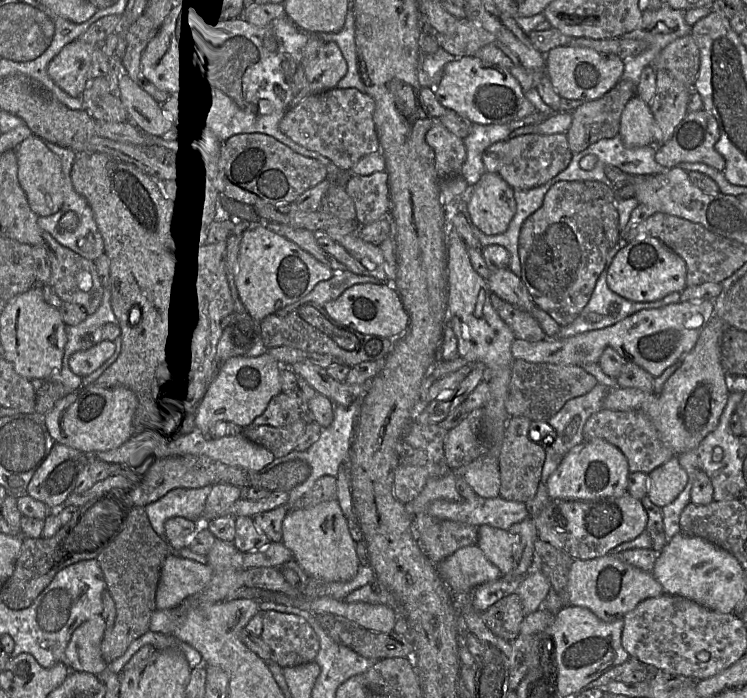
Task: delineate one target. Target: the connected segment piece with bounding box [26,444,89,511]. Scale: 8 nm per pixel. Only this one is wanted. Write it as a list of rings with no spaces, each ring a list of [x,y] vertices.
[[[55,444],[49,456],[34,473],[26,495],[43,502],[51,511],[57,511],[74,492],[88,463],[89,455]]]

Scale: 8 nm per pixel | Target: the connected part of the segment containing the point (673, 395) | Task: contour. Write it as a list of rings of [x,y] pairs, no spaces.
[[[715,314],[700,333],[692,350],[682,357],[681,366],[667,379],[660,394],[635,388],[610,388],[603,408],[643,412],[656,428],[661,441],[678,456],[696,448],[718,425],[729,396],[729,376],[720,360],[720,344],[726,324]]]

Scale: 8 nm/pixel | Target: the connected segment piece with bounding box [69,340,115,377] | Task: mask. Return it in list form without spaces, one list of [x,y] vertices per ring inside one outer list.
[[[103,340],[89,349],[72,354],[69,366],[74,374],[85,377],[97,370],[114,352],[114,342]]]

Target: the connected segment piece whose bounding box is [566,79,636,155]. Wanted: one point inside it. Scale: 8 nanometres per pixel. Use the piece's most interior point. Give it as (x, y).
(593, 120)

